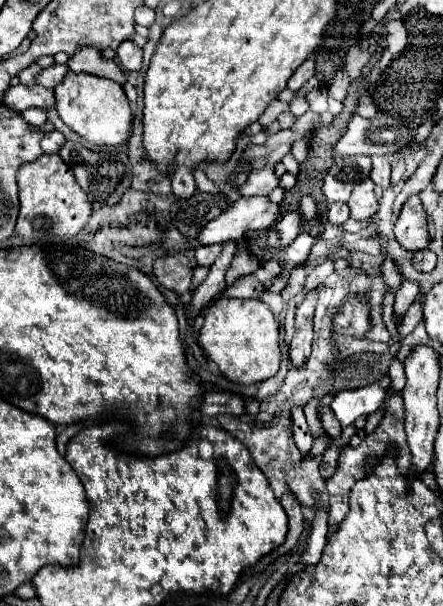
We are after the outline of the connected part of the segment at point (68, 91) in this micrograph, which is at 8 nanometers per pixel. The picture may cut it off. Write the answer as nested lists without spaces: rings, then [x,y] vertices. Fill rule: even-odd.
[[[68,71],[62,83],[54,87],[54,95],[60,119],[80,137],[88,139],[94,145],[122,145],[128,141],[134,115],[120,83],[90,73]]]

